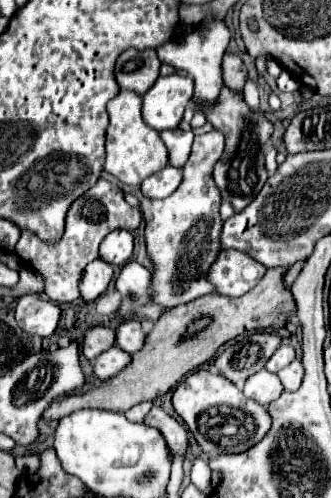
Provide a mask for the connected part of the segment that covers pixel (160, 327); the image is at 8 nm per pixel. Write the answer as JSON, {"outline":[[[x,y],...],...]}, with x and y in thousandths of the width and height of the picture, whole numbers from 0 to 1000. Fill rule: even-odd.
{"outline":[[[855,536],[807,540],[807,548],[782,564],[782,572],[770,580],[758,580],[752,588],[740,588],[734,596],[722,596],[722,600],[710,600],[710,596],[662,596],[662,592],[613,592],[613,596],[601,596],[589,604],[523,616],[511,629],[498,629],[468,649],[462,665],[444,673],[438,697],[420,709],[402,713],[396,733],[384,733],[384,741],[372,741],[372,749],[360,749],[341,761],[317,765],[293,781],[160,805],[130,837],[142,845],[160,845],[160,841],[196,837],[202,829],[263,821],[263,817],[378,829],[384,821],[396,821],[402,813],[414,813],[426,805],[462,805],[462,801],[498,793],[517,777],[529,777],[541,769],[547,757],[559,757],[571,745],[583,745],[601,733],[644,721],[656,701],[674,689],[686,689],[692,681],[704,681],[704,677],[716,677],[728,669],[776,665],[776,661],[789,661],[789,665],[843,665],[849,657],[861,657],[861,645],[867,645],[873,629],[891,624],[891,604],[879,596],[879,584],[849,564],[855,544],[861,544]],[[601,629],[637,629],[637,637],[644,637],[637,653],[625,661],[613,661],[613,669],[601,669],[601,677],[583,677],[583,681],[571,681],[559,689],[541,689],[541,673],[553,673],[553,661],[565,661],[565,653],[589,637],[601,637]]]}

